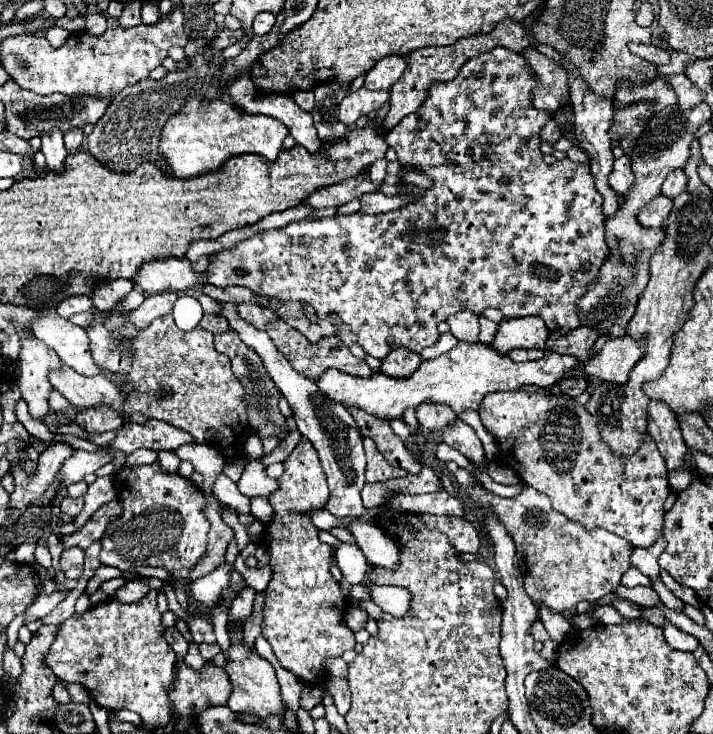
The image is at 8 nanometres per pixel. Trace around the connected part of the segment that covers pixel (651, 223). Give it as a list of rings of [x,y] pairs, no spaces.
[[[657,195],[655,199],[651,199],[651,203],[647,203],[647,207],[639,211],[639,223],[643,223],[643,227],[663,227],[669,211],[671,199],[667,199],[665,195]]]

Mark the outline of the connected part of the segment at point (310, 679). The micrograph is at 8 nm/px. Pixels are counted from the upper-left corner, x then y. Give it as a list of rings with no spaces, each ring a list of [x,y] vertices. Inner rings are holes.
[[[301,439],[285,459],[285,473],[279,483],[281,487],[269,495],[275,515],[265,529],[265,543],[271,555],[273,579],[265,589],[267,601],[261,629],[281,667],[297,675],[303,683],[317,685],[327,675],[323,661],[327,657],[341,657],[347,649],[353,649],[355,637],[341,623],[343,609],[337,605],[347,605],[347,599],[329,571],[331,547],[319,541],[315,525],[305,515],[305,509],[321,509],[329,495],[319,455],[307,439]]]

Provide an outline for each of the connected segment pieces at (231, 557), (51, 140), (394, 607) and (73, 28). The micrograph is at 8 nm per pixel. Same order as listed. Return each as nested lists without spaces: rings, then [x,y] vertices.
[[[233,541],[227,549],[227,557],[225,557],[225,565],[221,565],[219,569],[211,571],[209,575],[197,579],[191,583],[191,597],[199,603],[207,603],[207,605],[213,605],[221,593],[225,591],[225,587],[229,585],[229,579],[231,579],[231,571],[235,569],[235,559],[239,555],[239,549],[237,549],[237,543]]]
[[[53,129],[51,133],[41,135],[41,141],[43,141],[41,151],[47,157],[47,167],[51,171],[59,171],[61,173],[63,171],[63,161],[67,157],[67,149],[63,145],[63,131]]]
[[[369,585],[367,591],[371,595],[371,601],[377,603],[383,611],[387,611],[391,615],[403,615],[409,611],[411,597],[407,595],[407,591],[403,591],[403,587]]]
[[[81,14],[75,19],[69,19],[66,16],[55,21],[55,26],[68,30],[70,33],[82,31],[85,28],[86,14]]]

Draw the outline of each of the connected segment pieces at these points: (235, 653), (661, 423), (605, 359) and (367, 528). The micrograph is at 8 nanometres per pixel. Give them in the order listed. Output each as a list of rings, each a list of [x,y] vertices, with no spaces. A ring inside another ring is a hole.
[[[241,633],[231,635],[231,649],[225,653],[225,657],[227,657],[225,667],[229,671],[241,671],[241,677],[235,675],[235,673],[231,675],[233,691],[231,691],[231,697],[229,697],[229,703],[227,703],[227,707],[231,711],[235,711],[235,713],[253,713],[253,715],[259,715],[259,717],[285,713],[279,683],[277,683],[277,677],[275,677],[275,669],[271,667],[269,661],[259,657],[259,653],[255,649],[245,647],[245,641],[243,641]],[[249,699],[251,699],[251,703],[249,703]]]
[[[651,399],[647,405],[647,431],[655,439],[661,455],[665,457],[667,469],[677,469],[683,465],[687,445],[681,437],[675,413],[667,403]]]
[[[615,337],[605,343],[599,355],[595,359],[589,359],[585,363],[585,373],[591,377],[597,377],[601,381],[613,381],[613,383],[627,383],[631,367],[641,359],[643,347],[631,337]]]
[[[353,519],[345,523],[345,529],[355,537],[355,543],[363,551],[369,565],[379,565],[385,569],[395,569],[399,565],[399,547],[377,523]]]

